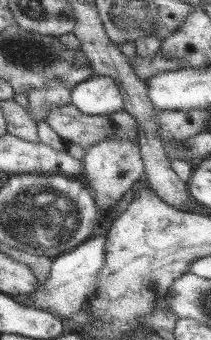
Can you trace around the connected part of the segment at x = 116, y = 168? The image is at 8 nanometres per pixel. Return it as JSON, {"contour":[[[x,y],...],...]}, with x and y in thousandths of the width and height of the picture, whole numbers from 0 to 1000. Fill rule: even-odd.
{"contour":[[[526,403],[474,424],[422,429],[389,471],[389,521],[455,562],[460,603],[479,621],[507,624],[559,594],[602,562],[630,550],[630,538],[659,532],[682,512],[682,471],[664,453],[649,421]]]}

